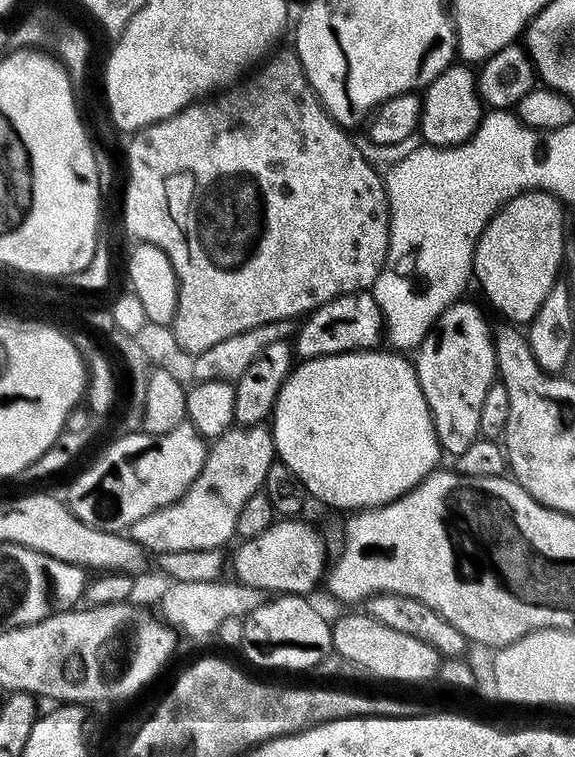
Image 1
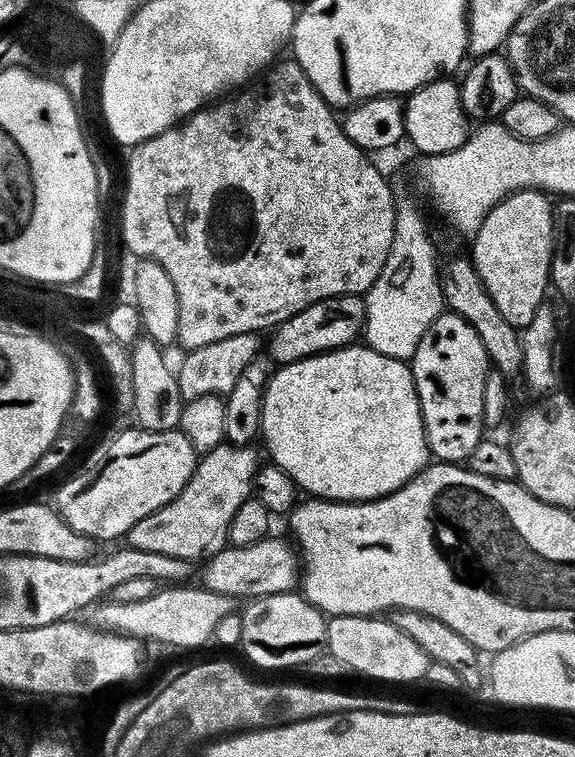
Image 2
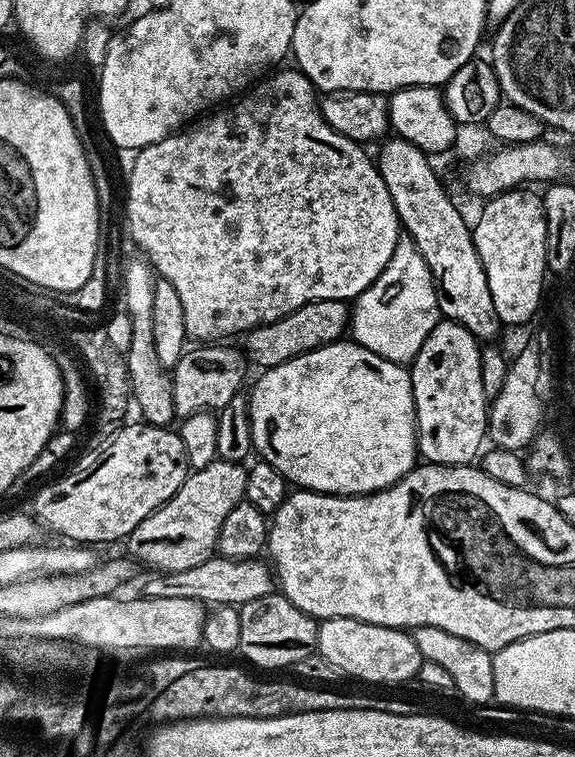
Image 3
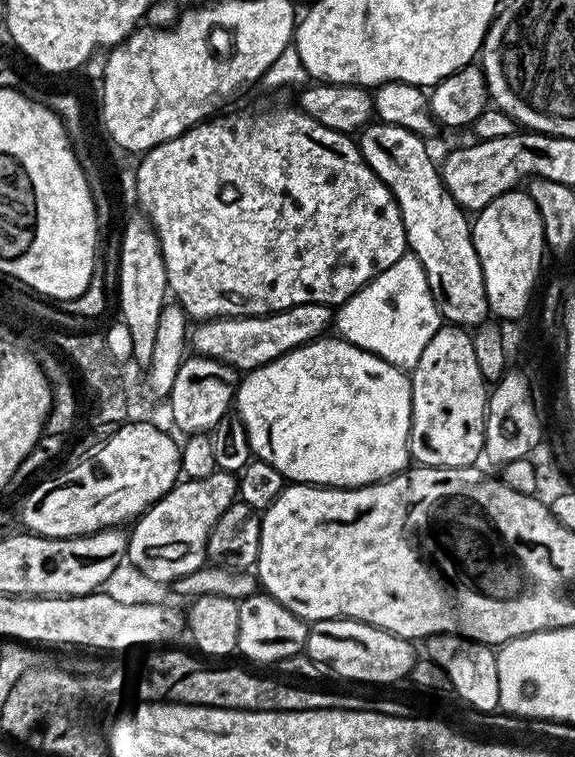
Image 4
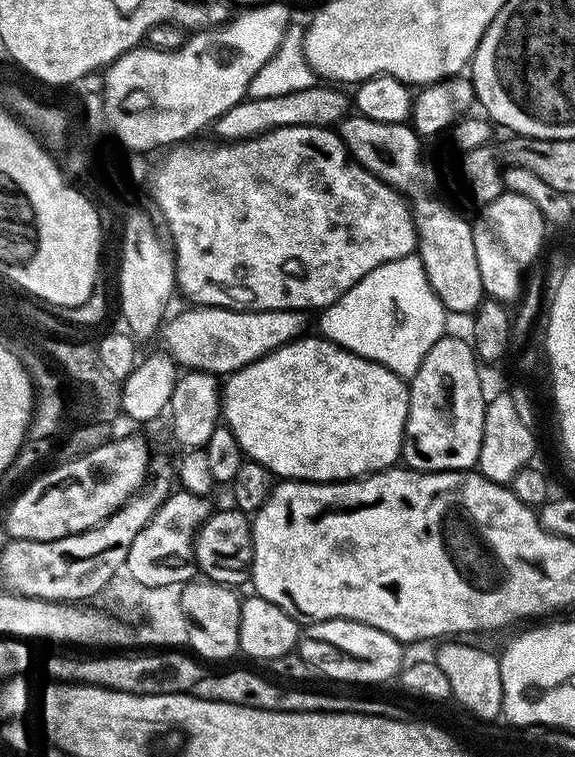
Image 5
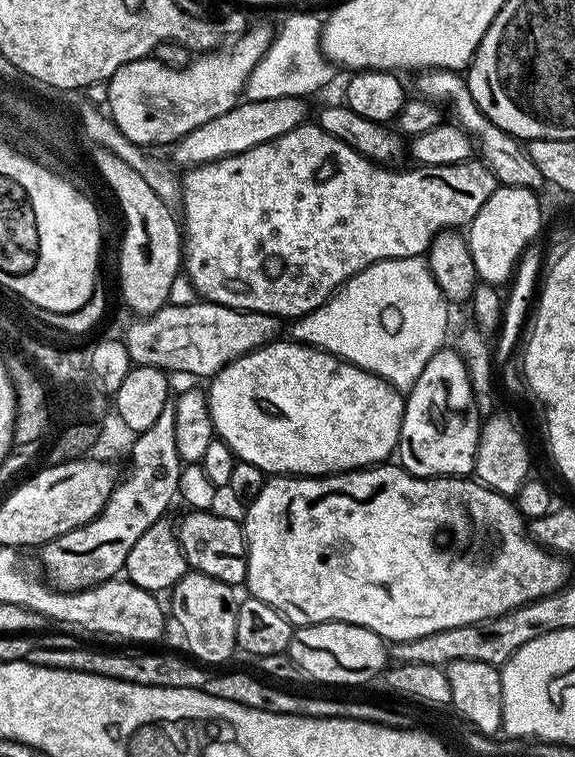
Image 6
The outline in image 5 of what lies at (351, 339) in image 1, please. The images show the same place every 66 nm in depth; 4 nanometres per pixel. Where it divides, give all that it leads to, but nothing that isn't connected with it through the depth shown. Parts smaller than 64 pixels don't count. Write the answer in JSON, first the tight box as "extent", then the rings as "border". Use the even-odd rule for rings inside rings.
{"extent":[163,306,305,378],"border":[[[188,306],[172,321],[163,325],[163,351],[171,356],[181,369],[209,372],[217,378],[227,378],[238,370],[258,362],[266,354],[277,352],[282,346],[299,341],[305,335],[303,311],[262,310],[239,312],[233,308],[201,308]]]}

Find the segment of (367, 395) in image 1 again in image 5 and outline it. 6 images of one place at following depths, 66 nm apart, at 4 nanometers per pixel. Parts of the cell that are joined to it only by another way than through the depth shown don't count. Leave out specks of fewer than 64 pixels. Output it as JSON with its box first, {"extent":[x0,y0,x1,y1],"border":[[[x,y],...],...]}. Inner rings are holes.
{"extent":[222,334,406,482],"border":[[[305,334],[298,342],[282,346],[277,352],[271,352],[258,362],[250,362],[242,370],[227,377],[222,388],[222,420],[238,438],[245,457],[269,468],[273,476],[284,480],[310,480],[313,482],[331,482],[333,480],[359,480],[369,472],[383,472],[395,465],[404,447],[404,417],[406,415],[406,388],[391,375],[386,368],[381,368],[372,360],[361,360],[353,352],[343,351],[337,344],[326,342],[319,334]]]}

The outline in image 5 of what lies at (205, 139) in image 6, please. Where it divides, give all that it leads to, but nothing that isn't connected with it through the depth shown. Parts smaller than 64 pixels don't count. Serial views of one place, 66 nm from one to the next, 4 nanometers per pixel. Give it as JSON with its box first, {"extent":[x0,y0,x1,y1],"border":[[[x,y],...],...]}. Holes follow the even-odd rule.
{"extent":[214,83,350,142],"border":[[[319,83],[311,84],[306,90],[294,90],[294,94],[278,94],[278,98],[258,98],[257,100],[245,98],[239,104],[235,104],[226,114],[216,119],[214,131],[219,139],[224,142],[234,140],[251,140],[253,136],[261,136],[263,132],[269,132],[282,126],[318,126],[319,128],[332,128],[339,125],[340,121],[350,112],[350,96],[347,91],[336,86],[321,86]]]}

